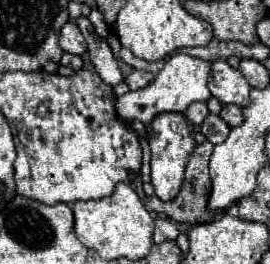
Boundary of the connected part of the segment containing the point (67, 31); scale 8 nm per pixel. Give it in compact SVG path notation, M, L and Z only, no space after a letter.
M67 21L59 33L59 45L63 51L73 55L83 55L87 51L87 43L73 21Z

